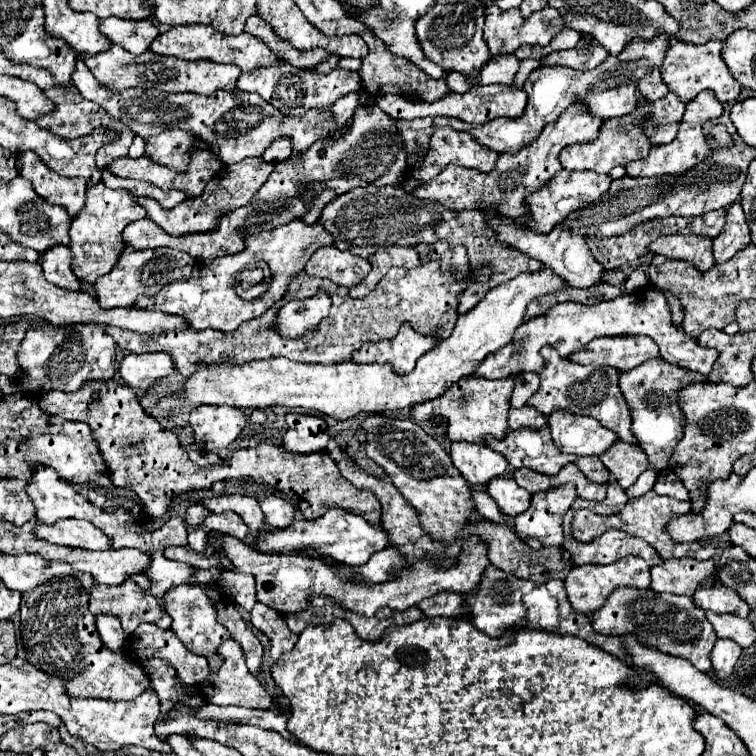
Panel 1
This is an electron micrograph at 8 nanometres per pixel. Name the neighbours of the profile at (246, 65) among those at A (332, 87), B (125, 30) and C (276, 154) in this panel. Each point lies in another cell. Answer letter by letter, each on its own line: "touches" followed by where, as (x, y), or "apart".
A: touches (260, 68)
B: touches (153, 41)
C: apart

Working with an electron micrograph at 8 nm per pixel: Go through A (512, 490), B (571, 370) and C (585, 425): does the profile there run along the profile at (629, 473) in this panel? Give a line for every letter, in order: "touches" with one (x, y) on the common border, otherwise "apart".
A: apart
B: touches (628, 442)
C: touches (608, 448)

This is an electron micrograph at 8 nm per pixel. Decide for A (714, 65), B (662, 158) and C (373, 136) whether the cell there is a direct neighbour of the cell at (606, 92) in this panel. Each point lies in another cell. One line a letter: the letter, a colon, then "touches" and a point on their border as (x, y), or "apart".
A: touches (661, 65)
B: apart
C: touches (401, 139)

